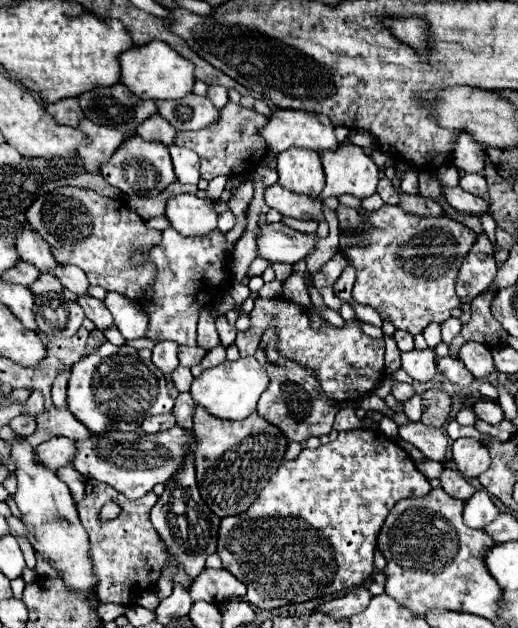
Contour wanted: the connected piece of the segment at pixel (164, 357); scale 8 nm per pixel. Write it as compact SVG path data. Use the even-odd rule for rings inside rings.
M160 341L152 349L152 363L162 373L172 373L178 367L178 343L172 341Z

